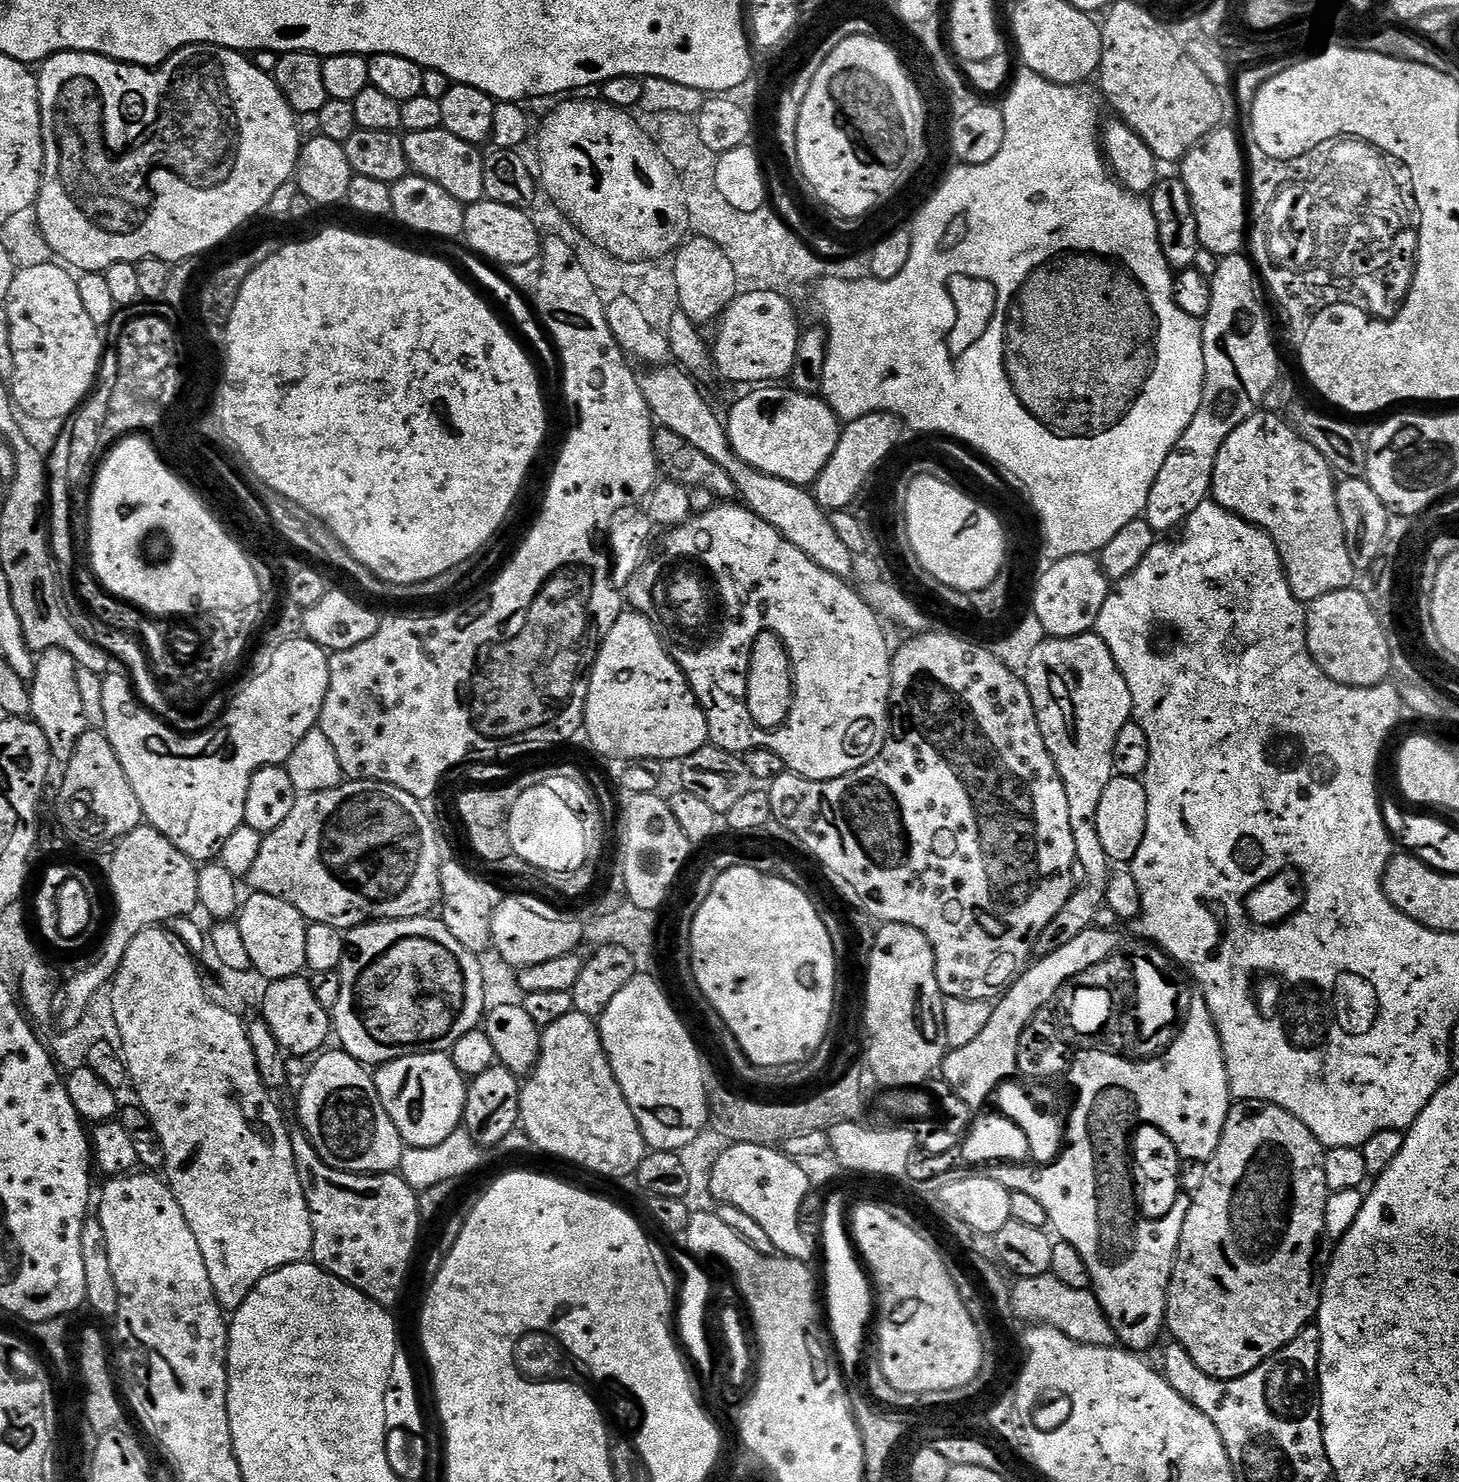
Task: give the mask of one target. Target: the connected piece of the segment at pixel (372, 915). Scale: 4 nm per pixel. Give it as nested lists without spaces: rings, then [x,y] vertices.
[[[348,780],[342,782],[337,788],[310,792],[297,795],[294,810],[286,817],[286,822],[278,826],[278,830],[267,833],[262,842],[262,850],[258,850],[258,858],[254,867],[246,877],[246,884],[252,892],[261,892],[282,898],[290,902],[304,916],[304,919],[313,924],[325,924],[341,930],[357,928],[363,924],[370,924],[377,920],[409,920],[415,916],[429,915],[432,907],[441,903],[440,898],[440,868],[446,859],[445,853],[440,853],[440,836],[428,817],[425,805],[414,794],[406,794],[406,790],[398,790],[398,786],[390,786],[386,782],[373,780]]]

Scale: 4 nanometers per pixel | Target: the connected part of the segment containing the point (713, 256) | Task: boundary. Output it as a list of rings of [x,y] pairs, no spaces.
[[[692,236],[680,245],[675,253],[675,277],[678,282],[679,309],[687,314],[688,318],[697,326],[715,323],[725,310],[736,301],[738,285],[734,266],[730,266],[730,258],[722,254],[714,242],[701,236]]]

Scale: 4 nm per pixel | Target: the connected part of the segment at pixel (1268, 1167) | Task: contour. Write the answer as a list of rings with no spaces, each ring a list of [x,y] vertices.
[[[1241,1100],[1233,1103],[1232,1109],[1228,1111],[1226,1118],[1226,1126],[1222,1130],[1222,1138],[1218,1142],[1218,1150],[1214,1150],[1214,1154],[1203,1165],[1204,1177],[1200,1180],[1200,1185],[1196,1188],[1196,1193],[1192,1196],[1192,1202],[1187,1205],[1188,1213],[1186,1214],[1186,1222],[1182,1222],[1182,1234],[1180,1235],[1180,1245],[1176,1251],[1176,1264],[1172,1268],[1172,1281],[1168,1284],[1168,1311],[1166,1313],[1166,1328],[1170,1333],[1171,1339],[1175,1343],[1182,1345],[1186,1350],[1186,1354],[1190,1354],[1190,1358],[1194,1358],[1194,1366],[1198,1366],[1198,1370],[1202,1370],[1202,1374],[1206,1374],[1215,1380],[1233,1380],[1234,1378],[1242,1378],[1246,1374],[1250,1374],[1250,1370],[1254,1370],[1258,1366],[1262,1366],[1262,1362],[1266,1362],[1266,1358],[1270,1358],[1274,1354],[1278,1354],[1278,1350],[1282,1350],[1290,1342],[1294,1342],[1294,1338],[1298,1338],[1298,1334],[1304,1328],[1309,1327],[1316,1319],[1316,1311],[1320,1309],[1320,1289],[1324,1286],[1324,1277],[1326,1275],[1326,1261],[1330,1256],[1330,1241],[1326,1236],[1326,1202],[1330,1195],[1326,1186],[1326,1170],[1324,1169],[1324,1154],[1326,1149],[1318,1142],[1318,1138],[1314,1138],[1314,1134],[1310,1134],[1310,1130],[1306,1130],[1303,1122],[1298,1122],[1298,1118],[1294,1118],[1294,1114],[1290,1114],[1286,1110],[1282,1110],[1273,1104],[1267,1104],[1261,1100]]]

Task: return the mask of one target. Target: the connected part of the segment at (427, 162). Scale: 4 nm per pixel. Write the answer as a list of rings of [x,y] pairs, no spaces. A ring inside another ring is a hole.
[[[443,127],[425,130],[419,134],[409,132],[404,136],[404,145],[408,167],[415,175],[442,186],[442,190],[446,190],[446,194],[450,194],[450,198],[454,198],[459,204],[467,206],[485,199],[482,182],[485,153],[477,145],[462,142],[462,138],[450,134],[450,130]]]

